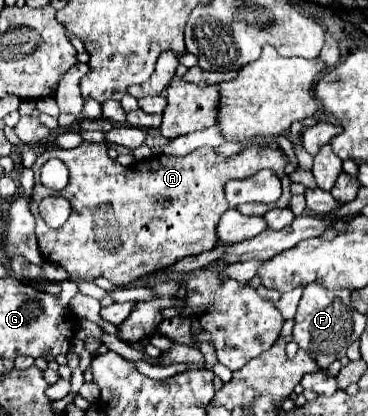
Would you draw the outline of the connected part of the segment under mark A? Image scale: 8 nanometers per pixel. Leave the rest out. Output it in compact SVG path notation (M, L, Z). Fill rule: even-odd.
M81 142L77 148L71 150L45 150L43 156L39 156L33 164L33 172L35 172L35 192L31 196L31 206L33 206L33 216L37 220L37 242L39 242L39 250L45 256L45 262L57 264L61 268L65 268L65 272L69 274L69 280L89 280L93 282L95 278L107 278L117 286L125 286L135 282L137 278L143 278L151 272L159 272L165 270L167 266L173 266L177 260L185 258L185 256L197 256L201 252L213 250L217 244L217 224L221 214L229 208L225 194L223 194L223 186L225 182L233 180L233 178L249 178L255 172L269 168L277 174L277 178L283 184L283 194L275 204L241 204L237 206L237 210L241 214L247 216L263 216L265 212L273 210L273 208L287 208L289 206L289 184L291 180L285 176L283 168L285 168L285 154L277 148L257 148L251 146L231 158L223 158L219 154L215 154L213 148L197 148L187 156L149 156L145 160L133 162L131 166L121 166L117 160L111 160L107 154L107 142ZM49 158L59 158L67 168L69 168L69 184L63 190L49 190L39 182L39 168L49 160ZM47 196L63 196L73 204L73 212L67 220L67 224L61 230L51 230L47 228L45 222L41 222L39 212L37 212L37 204L47 198ZM165 200L171 202L169 208L165 208Z

